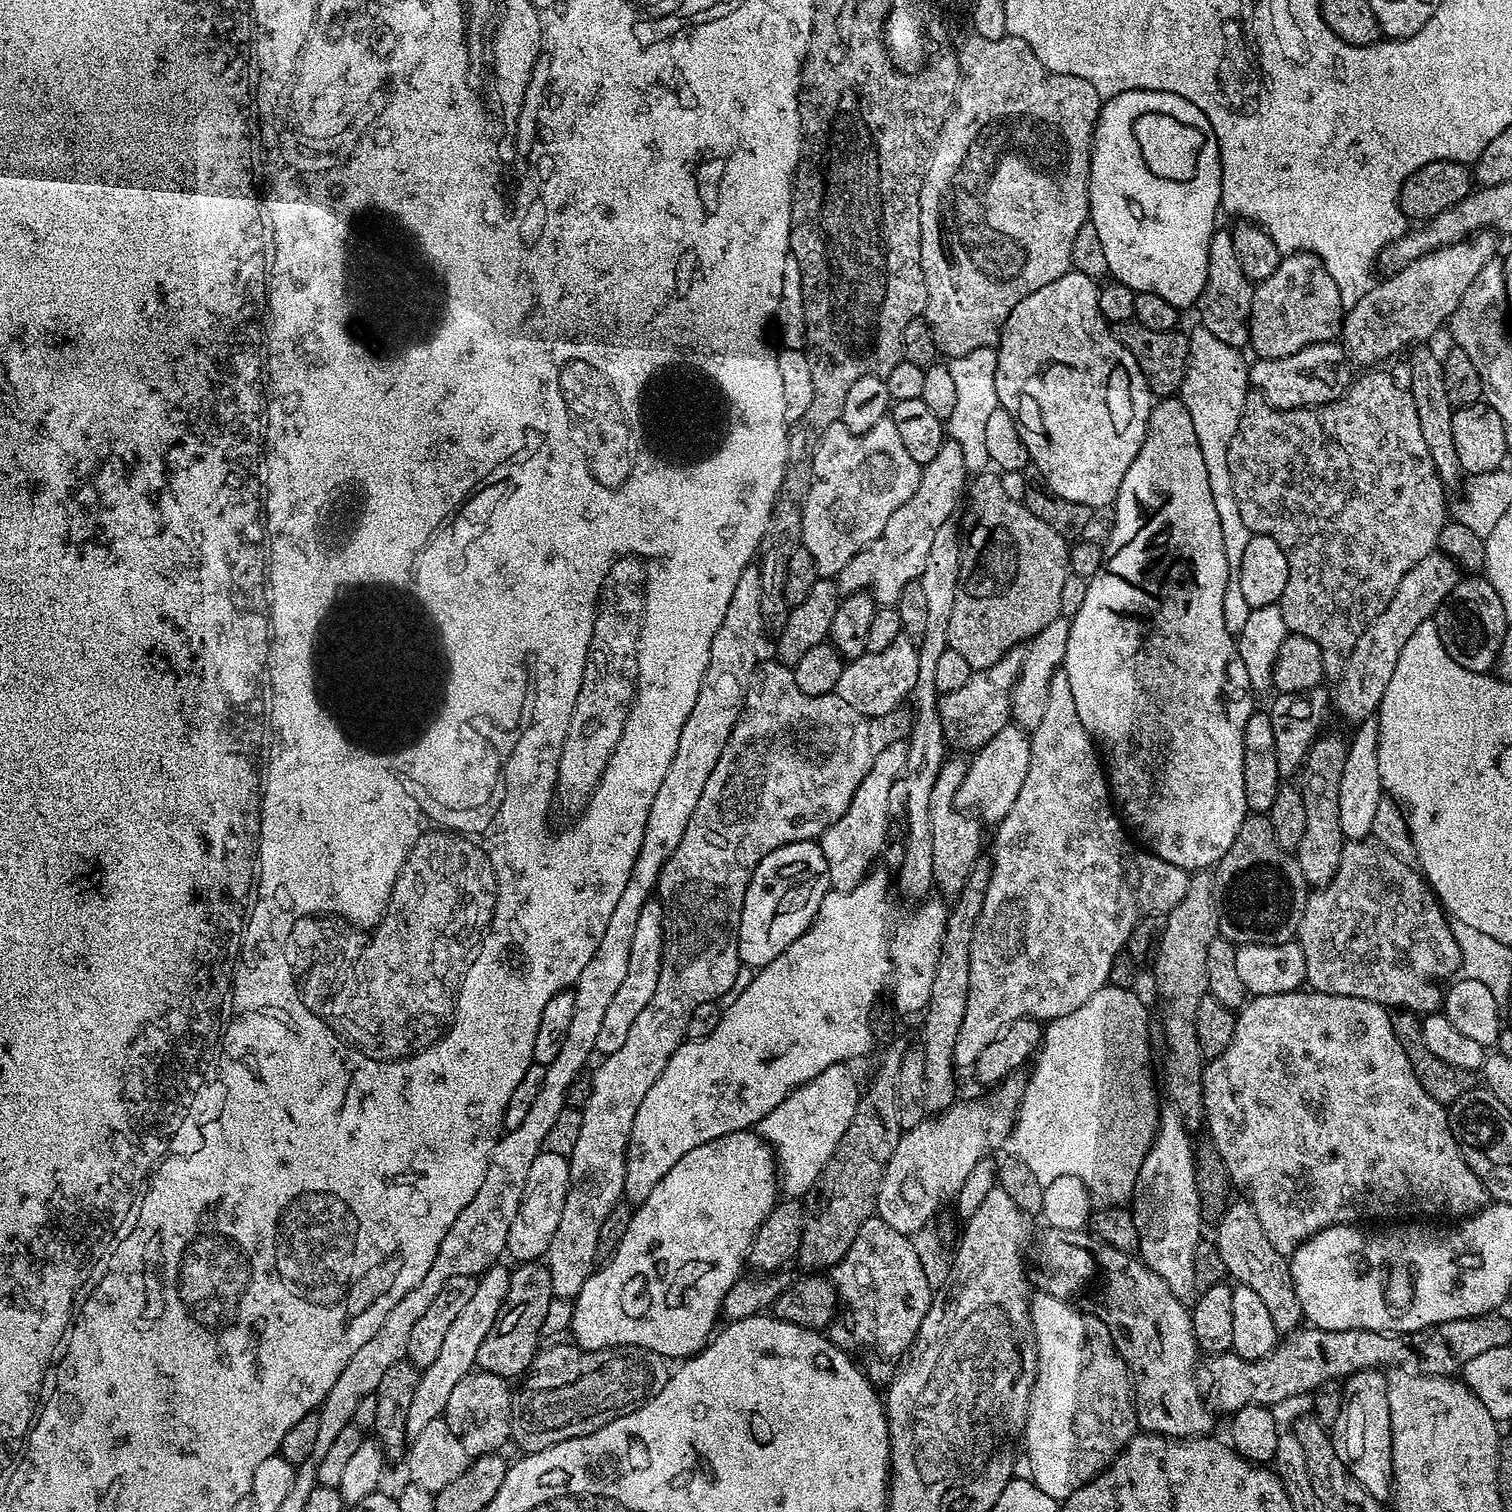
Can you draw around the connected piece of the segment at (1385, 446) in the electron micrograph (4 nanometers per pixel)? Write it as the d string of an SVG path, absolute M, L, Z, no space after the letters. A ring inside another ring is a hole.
M1380 370L1365 371L1368 373L1361 380L1354 381L1349 388L1347 385L1346 391L1329 404L1315 404L1313 408L1265 407L1264 421L1260 424L1260 444L1248 444L1244 452L1237 451L1230 466L1232 489L1234 498L1238 498L1238 514L1242 514L1242 522L1253 534L1274 538L1274 542L1282 546L1282 554L1286 554L1288 581L1278 607L1287 631L1310 638L1310 642L1318 645L1318 650L1322 650L1324 675L1328 678L1339 677L1346 666L1346 658L1350 658L1350 650L1354 650L1354 642L1358 642L1366 626L1370 626L1370 622L1374 622L1374 618L1386 610L1390 598L1394 598L1394 590L1398 590L1398 582L1402 582L1406 573L1414 570L1414 566L1418 566L1418 562L1422 562L1422 558L1437 547L1440 531L1446 522L1446 489L1438 478L1438 470L1434 470L1434 458L1430 458L1430 450L1422 438L1414 398L1401 381L1399 384L1394 377L1376 371Z

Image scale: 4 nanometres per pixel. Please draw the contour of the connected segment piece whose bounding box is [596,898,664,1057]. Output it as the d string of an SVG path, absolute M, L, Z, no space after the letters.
M650 898L646 906L642 906L642 914L638 914L638 927L634 933L634 942L630 945L630 970L626 970L626 978L622 987L614 994L610 1007L606 1009L604 1021L598 1029L596 1052L601 1057L614 1054L621 1048L630 1035L630 1026L634 1026L634 1018L646 1010L646 1002L654 998L654 989L658 987L658 974L662 966L662 950L664 949L664 907L659 899Z

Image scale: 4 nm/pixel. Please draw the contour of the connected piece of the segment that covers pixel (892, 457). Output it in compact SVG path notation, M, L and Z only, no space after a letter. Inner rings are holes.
M891 418L878 422L870 430L866 430L861 436L846 430L844 424L838 423L830 426L826 434L818 442L818 450L814 450L814 470L812 471L812 485L810 494L806 494L806 502L802 510L802 547L810 550L810 556L814 558L817 577L834 578L882 530L886 530L886 522L890 522L890 514L918 490L920 481L920 469L922 465L914 462L914 457L906 451L902 437L898 435Z

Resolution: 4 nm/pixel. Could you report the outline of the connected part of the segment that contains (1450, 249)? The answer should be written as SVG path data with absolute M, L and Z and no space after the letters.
M1491 231L1476 233L1467 240L1442 246L1410 262L1402 270L1385 275L1384 281L1373 283L1372 289L1347 309L1342 329L1342 344L1364 366L1376 366L1379 360L1392 356L1403 344L1424 342L1452 319L1466 290L1478 278L1478 270L1497 255L1497 237Z

